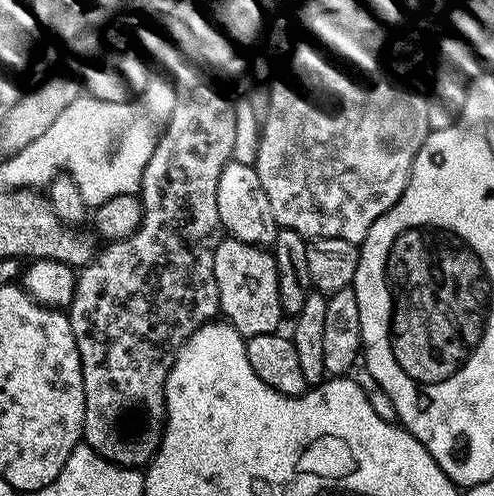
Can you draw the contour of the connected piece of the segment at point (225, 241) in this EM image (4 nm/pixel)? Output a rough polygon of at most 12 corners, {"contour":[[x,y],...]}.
{"contour":[[228,228],[217,302],[247,336],[278,329],[275,256]]}

